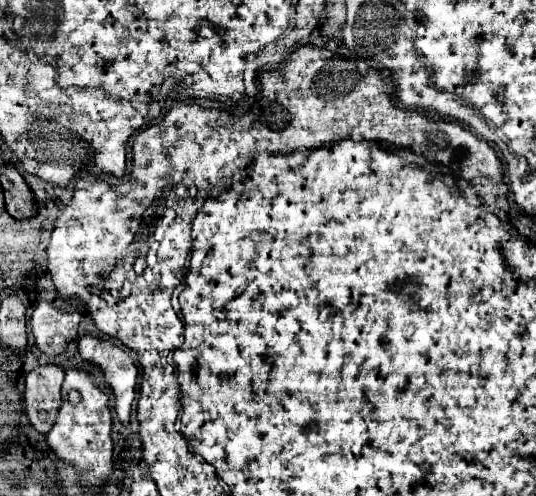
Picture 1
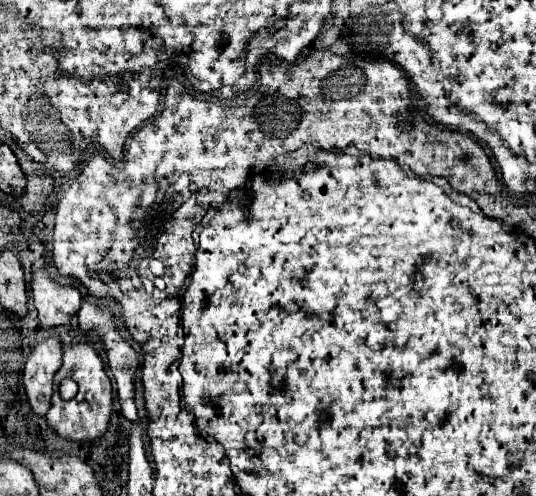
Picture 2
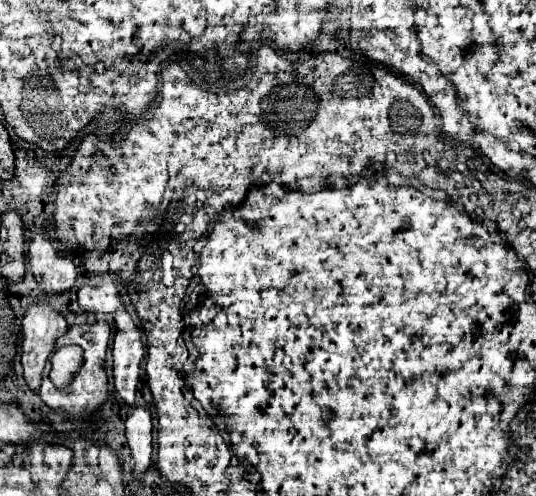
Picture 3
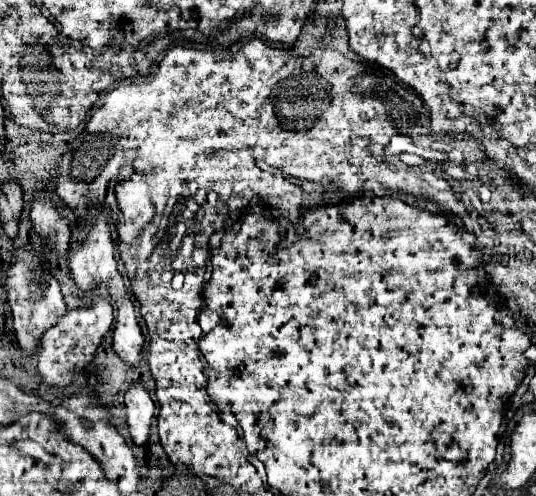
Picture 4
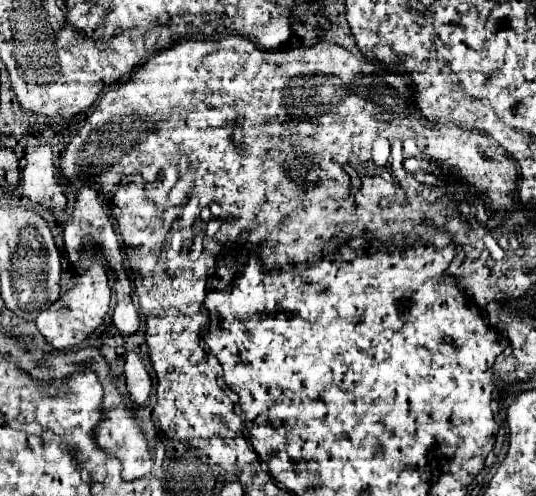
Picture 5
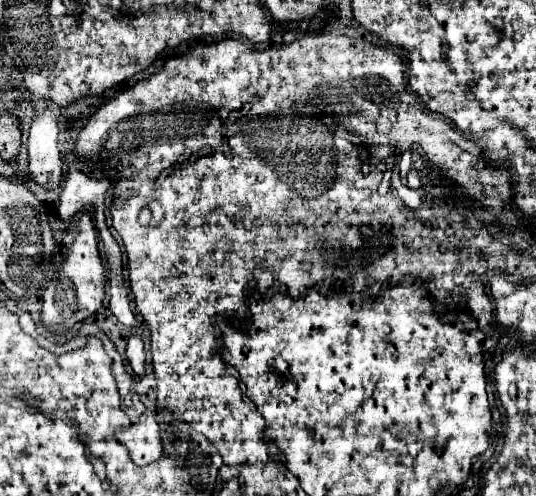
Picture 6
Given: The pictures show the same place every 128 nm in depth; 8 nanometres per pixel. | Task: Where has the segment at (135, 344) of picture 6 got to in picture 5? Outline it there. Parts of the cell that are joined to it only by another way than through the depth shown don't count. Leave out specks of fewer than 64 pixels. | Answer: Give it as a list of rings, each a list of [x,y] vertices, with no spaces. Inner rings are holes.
[[[132,350],[126,354],[126,364],[124,364],[124,376],[128,384],[130,398],[136,402],[136,406],[144,406],[152,388],[148,370],[140,358],[138,350]]]

